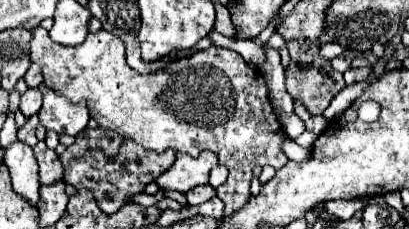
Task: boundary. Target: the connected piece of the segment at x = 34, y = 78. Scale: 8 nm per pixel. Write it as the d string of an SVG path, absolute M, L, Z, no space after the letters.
M32 63L32 65L30 65L30 69L28 69L28 71L26 71L26 75L24 75L24 81L28 83L28 87L38 87L38 85L42 83L42 73L40 73L40 65Z

